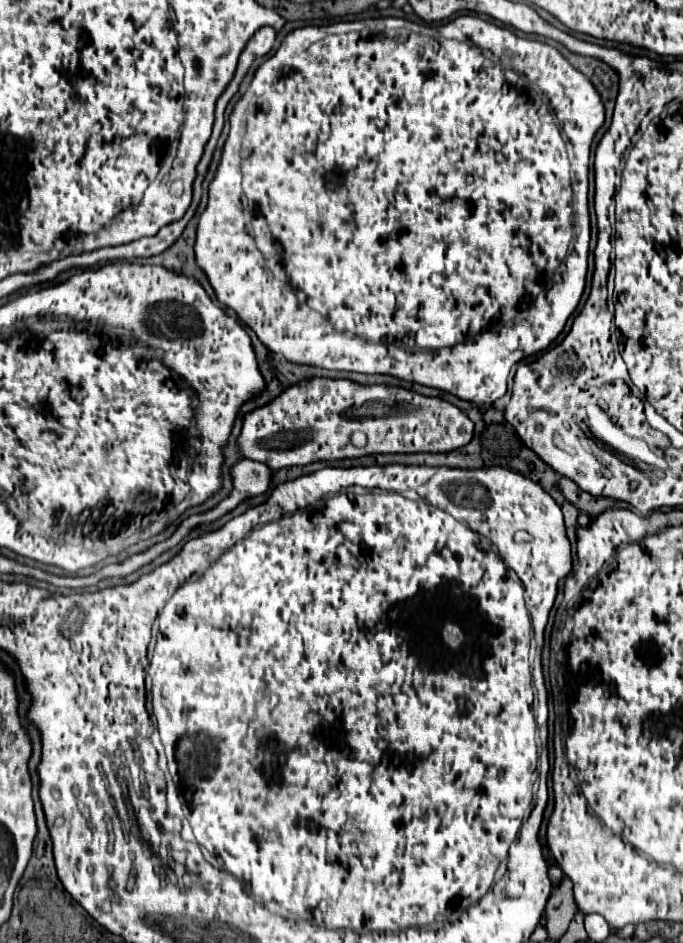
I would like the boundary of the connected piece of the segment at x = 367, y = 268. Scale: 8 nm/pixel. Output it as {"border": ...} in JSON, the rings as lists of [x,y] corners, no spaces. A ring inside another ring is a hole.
{"border":[[[459,16],[455,18],[455,22],[447,24],[447,26],[439,26],[439,28],[427,28],[431,32],[423,32],[419,26],[415,24],[409,24],[409,22],[403,22],[403,20],[395,20],[395,18],[387,18],[387,20],[363,20],[363,22],[353,22],[353,24],[347,24],[347,30],[351,30],[349,34],[333,34],[333,36],[327,36],[325,40],[321,42],[315,42],[311,46],[307,46],[307,36],[298,35],[295,40],[299,44],[303,44],[303,48],[293,48],[293,32],[289,33],[282,44],[282,48],[277,50],[277,54],[265,61],[265,64],[259,66],[259,70],[255,72],[255,78],[252,79],[249,88],[241,96],[240,100],[235,104],[233,108],[233,114],[231,114],[231,132],[229,132],[229,138],[225,142],[225,148],[223,148],[223,158],[221,158],[221,166],[217,170],[217,176],[215,180],[211,182],[209,186],[209,204],[205,208],[205,212],[201,214],[201,220],[199,220],[199,228],[197,228],[197,242],[195,242],[195,256],[197,256],[197,264],[205,270],[217,298],[221,304],[233,308],[237,312],[237,316],[241,318],[241,322],[245,322],[257,336],[259,340],[271,350],[271,352],[277,352],[277,354],[283,354],[289,362],[295,362],[295,364],[307,364],[307,366],[317,366],[317,368],[327,368],[327,370],[343,370],[343,372],[359,372],[359,374],[389,374],[389,376],[395,376],[399,380],[407,380],[407,382],[417,382],[417,384],[423,384],[423,386],[431,386],[431,388],[437,388],[437,390],[443,390],[443,392],[449,392],[449,394],[455,394],[459,396],[461,400],[467,400],[467,402],[473,402],[473,404],[491,404],[499,398],[505,396],[507,392],[507,376],[509,376],[509,370],[513,364],[517,364],[519,360],[531,356],[531,354],[537,354],[541,350],[545,350],[563,330],[567,318],[573,314],[573,310],[577,308],[579,300],[581,300],[581,292],[585,288],[585,279],[588,269],[588,256],[589,256],[589,243],[590,243],[590,213],[588,207],[588,188],[589,188],[589,162],[591,145],[595,132],[601,128],[601,124],[605,121],[605,110],[603,110],[603,102],[599,98],[599,92],[595,90],[595,86],[589,82],[589,78],[585,78],[579,70],[575,70],[561,54],[555,52],[555,48],[543,44],[543,42],[537,42],[537,40],[525,40],[525,38],[519,38],[515,36],[511,30],[507,28],[499,28],[491,22],[485,22],[477,16]],[[289,45],[293,51],[301,54],[295,54],[293,61],[288,61]],[[525,82],[529,86],[533,86],[535,92],[541,92],[539,94],[533,94],[529,92],[529,88],[525,86]],[[543,96],[549,100],[549,106],[543,102]]]}

